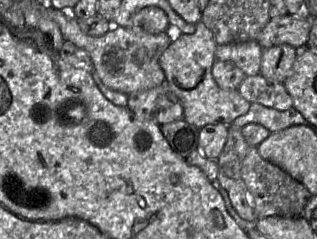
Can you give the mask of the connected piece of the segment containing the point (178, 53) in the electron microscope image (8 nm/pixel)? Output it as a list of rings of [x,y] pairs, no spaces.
[[[200,20],[195,24],[194,33],[174,36],[159,59],[165,84],[182,103],[183,120],[197,129],[215,123],[230,125],[237,117],[246,114],[251,105],[238,90],[224,90],[217,85],[212,75],[216,47],[211,31]]]

